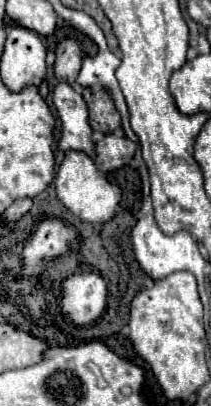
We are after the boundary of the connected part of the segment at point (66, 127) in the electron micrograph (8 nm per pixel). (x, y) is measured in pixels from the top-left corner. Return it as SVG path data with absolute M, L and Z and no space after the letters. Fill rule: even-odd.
M61 81L53 91L53 103L61 117L61 139L59 149L75 149L89 153L89 157L95 155L95 143L93 143L93 129L89 123L89 111L87 103L81 93L77 93L67 81Z

